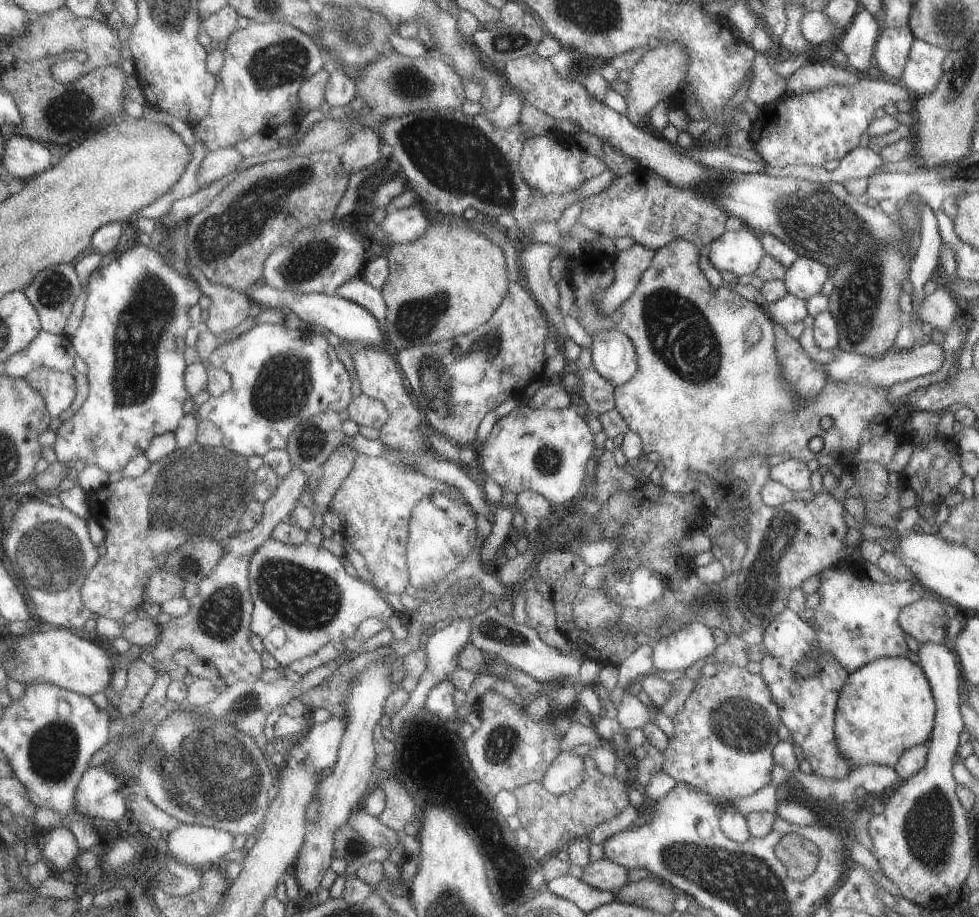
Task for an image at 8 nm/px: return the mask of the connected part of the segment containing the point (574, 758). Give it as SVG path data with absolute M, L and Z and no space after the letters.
M563 750L543 774L540 784L550 794L564 794L574 790L583 779L581 750Z

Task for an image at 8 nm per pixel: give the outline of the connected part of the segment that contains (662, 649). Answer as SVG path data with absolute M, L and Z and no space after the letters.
M689 622L680 626L677 632L652 643L652 670L671 672L686 670L698 660L708 657L716 649L713 629Z

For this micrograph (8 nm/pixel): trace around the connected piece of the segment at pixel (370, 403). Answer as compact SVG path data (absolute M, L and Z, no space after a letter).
M364 393L353 396L352 402L348 405L347 414L352 422L378 431L391 418L391 412L387 410L383 402L366 396Z

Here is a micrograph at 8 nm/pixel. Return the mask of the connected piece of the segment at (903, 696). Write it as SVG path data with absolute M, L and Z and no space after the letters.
M880 657L861 669L848 674L845 685L839 690L835 708L833 733L837 750L849 760L851 769L861 764L877 764L893 767L905 750L924 744L929 739L935 720L935 704L931 688L918 664L906 657Z

